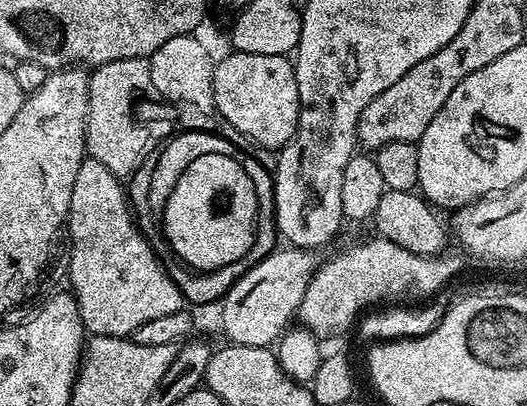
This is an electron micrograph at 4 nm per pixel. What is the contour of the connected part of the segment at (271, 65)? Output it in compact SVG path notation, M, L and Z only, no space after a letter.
M232 50L213 69L214 114L253 137L257 145L282 149L295 136L299 120L299 94L294 62L285 55L241 53Z

